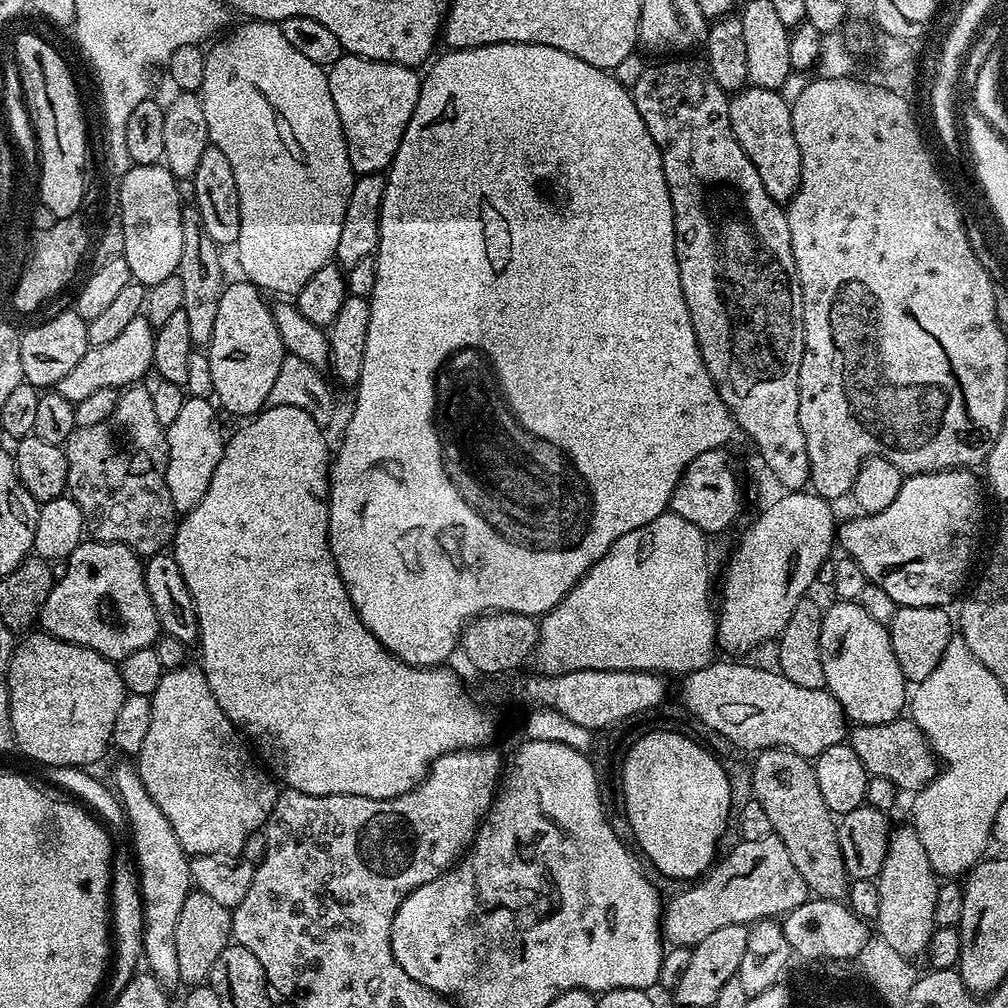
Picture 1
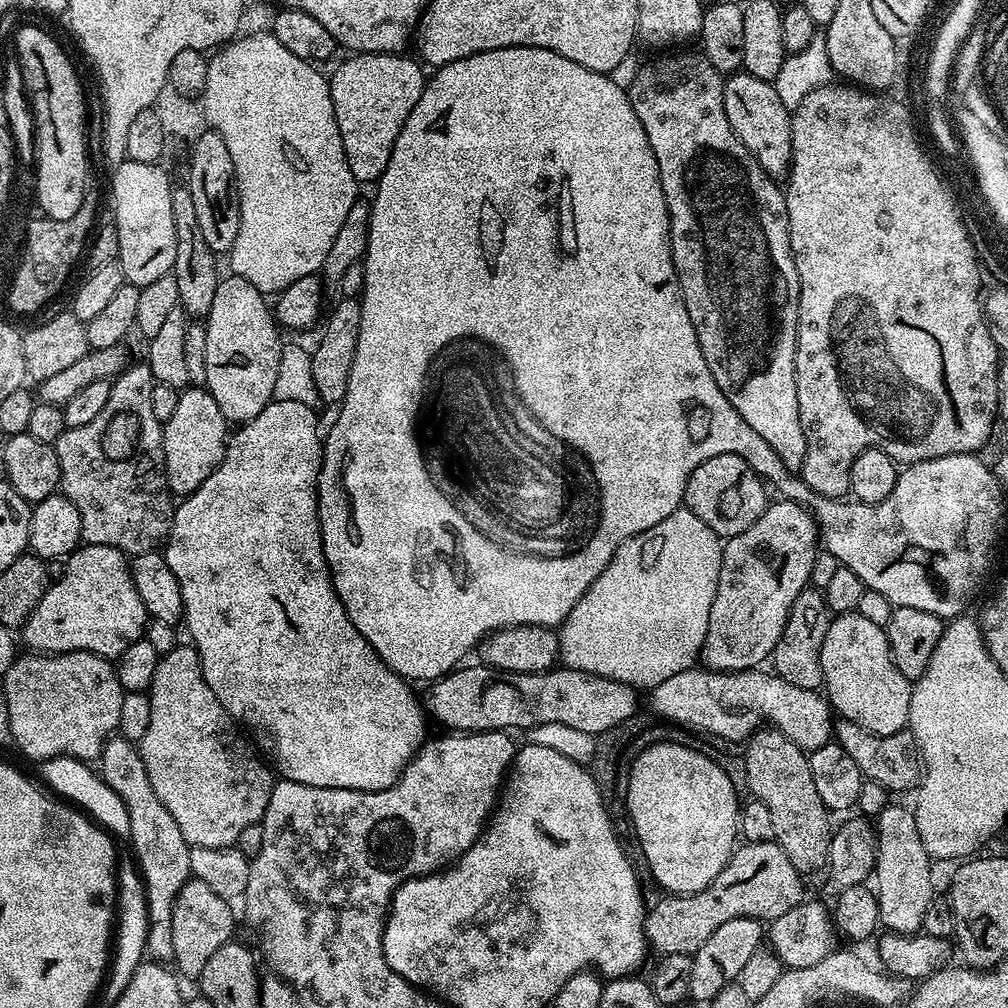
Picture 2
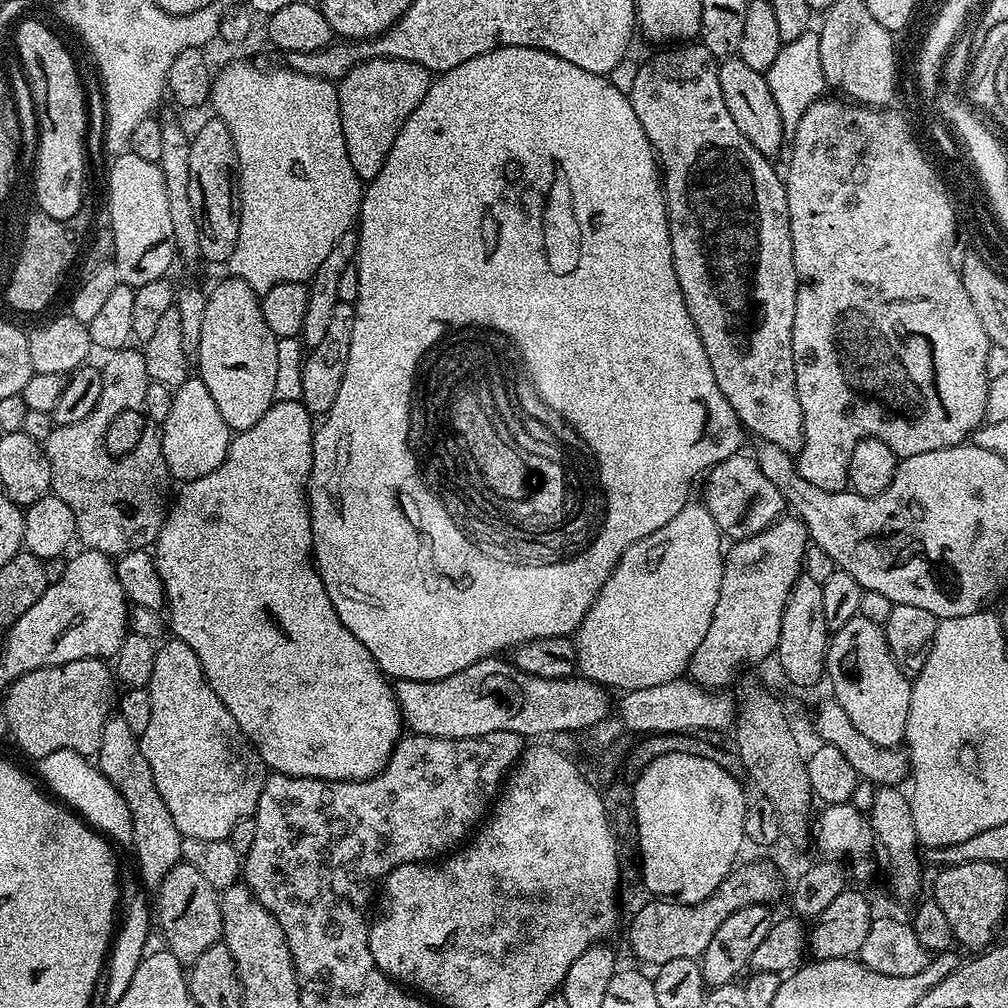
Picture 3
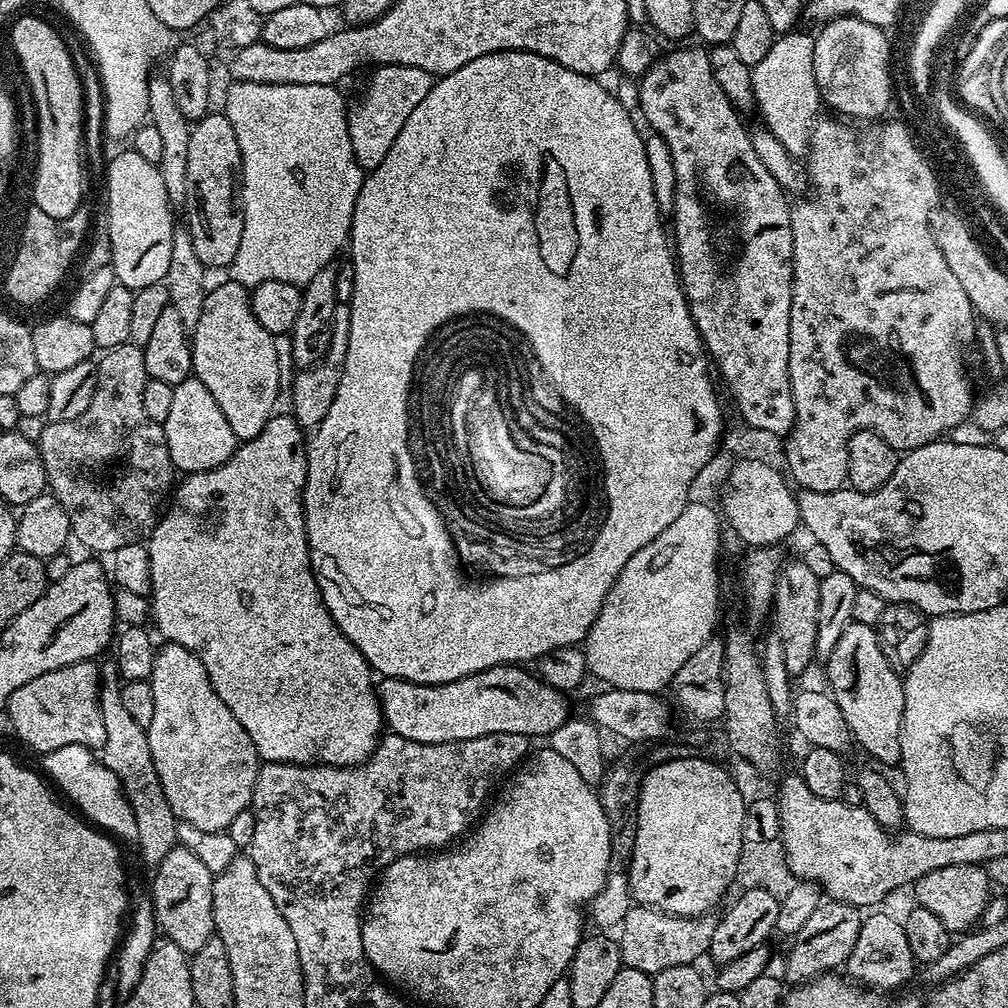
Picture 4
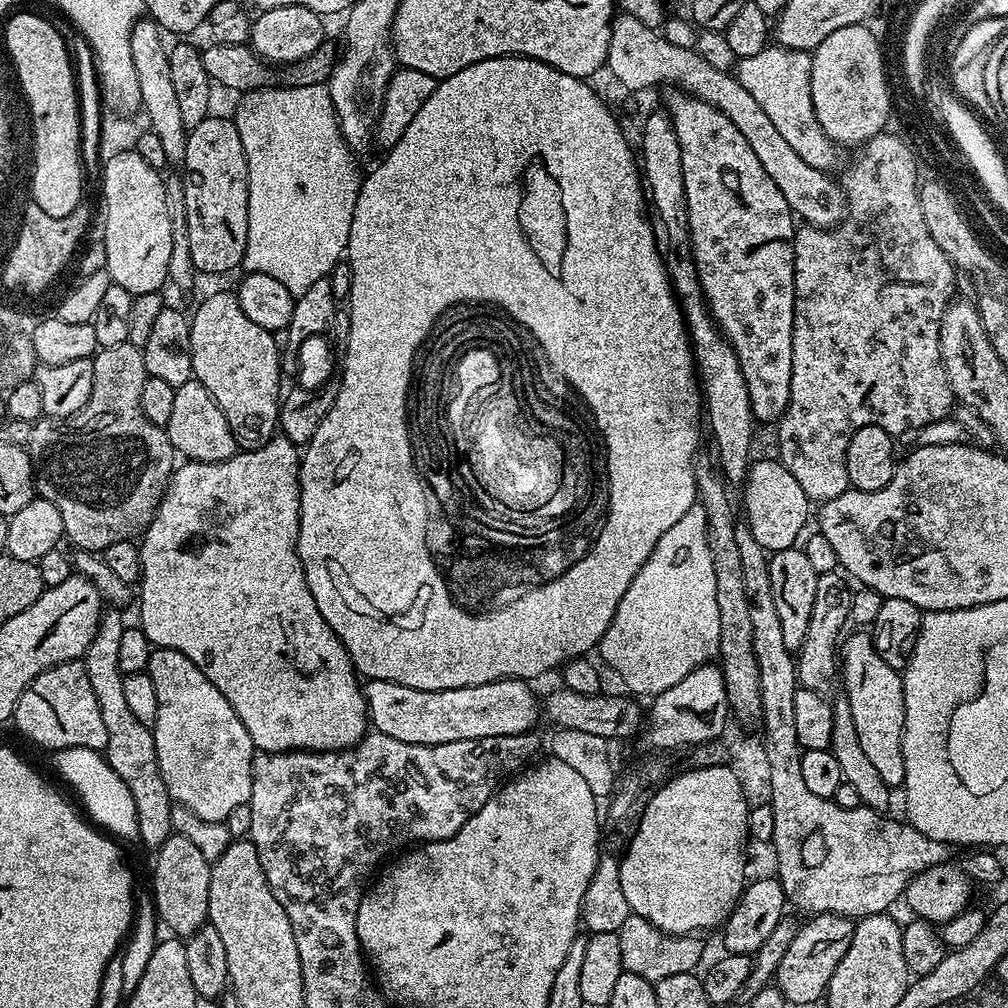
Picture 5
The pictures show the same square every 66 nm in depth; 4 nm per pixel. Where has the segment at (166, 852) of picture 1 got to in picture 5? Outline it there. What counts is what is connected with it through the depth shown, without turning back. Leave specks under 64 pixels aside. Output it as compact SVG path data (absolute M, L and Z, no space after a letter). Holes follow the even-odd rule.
M108 610L101 615L100 625L94 634L94 642L90 642L88 651L82 657L82 663L90 678L90 686L94 686L94 698L98 698L98 710L102 710L102 722L106 722L108 731L106 759L118 772L119 778L126 782L127 789L134 798L140 831L139 843L144 843L149 850L155 850L164 845L168 837L173 835L174 801L166 790L166 782L162 782L151 727L134 718L126 702L126 693L122 691L125 673L121 672L118 666L118 650L122 646L122 634L126 621L120 616L123 615L116 610Z

